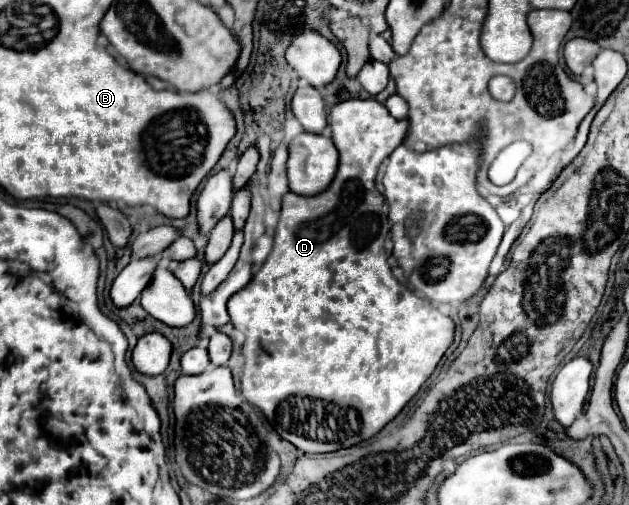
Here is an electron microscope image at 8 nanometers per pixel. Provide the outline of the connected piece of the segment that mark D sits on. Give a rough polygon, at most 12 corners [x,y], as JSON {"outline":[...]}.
{"outline":[[332,105],[228,301],[242,393],[306,453],[376,435],[454,341],[390,271],[408,121]]}

